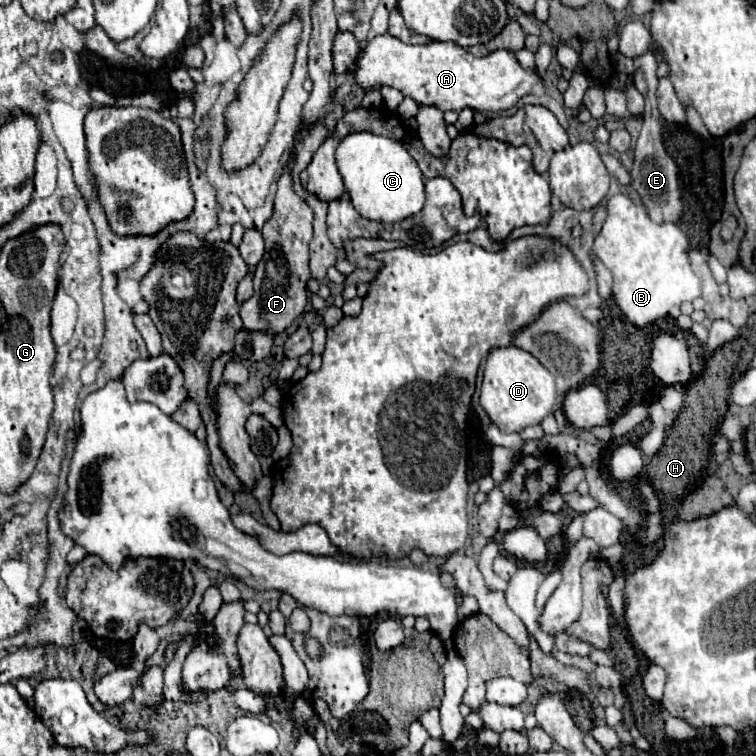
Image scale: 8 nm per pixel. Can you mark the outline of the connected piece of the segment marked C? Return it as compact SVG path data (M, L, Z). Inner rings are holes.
M352 132L340 142L336 164L350 202L364 218L376 222L398 222L422 210L426 198L424 176L416 160L398 140L372 132Z

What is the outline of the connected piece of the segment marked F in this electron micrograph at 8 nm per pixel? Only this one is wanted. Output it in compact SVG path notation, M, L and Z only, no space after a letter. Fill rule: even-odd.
M288 170L278 178L274 196L274 216L262 228L266 252L254 270L254 296L240 306L244 330L260 330L266 334L284 332L306 306L306 282L310 280L308 268L308 242L312 238L312 210L294 194L292 176Z

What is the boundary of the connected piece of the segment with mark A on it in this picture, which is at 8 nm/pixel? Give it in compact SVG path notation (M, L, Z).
M390 34L376 36L372 42L368 42L368 46L364 48L364 56L356 60L356 64L350 70L356 74L356 82L366 90L374 86L392 86L400 90L404 96L416 100L420 106L426 104L426 106L436 106L440 110L456 110L456 112L464 108L472 108L480 112L510 110L522 96L532 92L534 84L544 82L542 74L536 68L532 70L522 68L510 50L494 50L486 56L472 56L468 50L456 46L454 42L430 42L428 46L414 46L414 44L404 44L402 40Z

